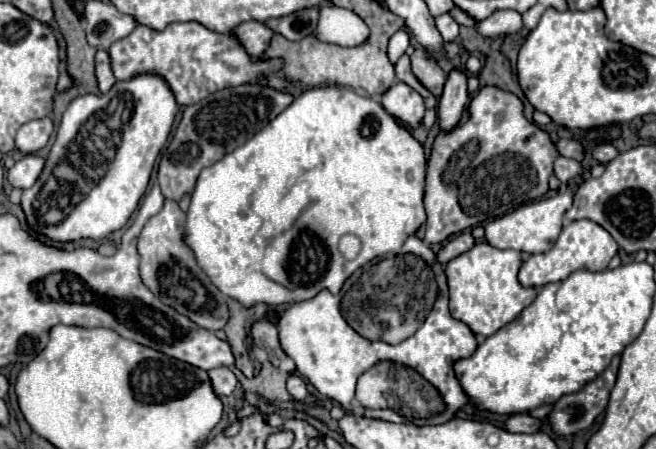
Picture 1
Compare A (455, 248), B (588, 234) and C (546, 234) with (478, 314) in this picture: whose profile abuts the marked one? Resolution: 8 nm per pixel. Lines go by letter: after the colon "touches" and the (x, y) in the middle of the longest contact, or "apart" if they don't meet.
A: touches (459, 254)
B: touches (520, 282)
C: touches (503, 248)

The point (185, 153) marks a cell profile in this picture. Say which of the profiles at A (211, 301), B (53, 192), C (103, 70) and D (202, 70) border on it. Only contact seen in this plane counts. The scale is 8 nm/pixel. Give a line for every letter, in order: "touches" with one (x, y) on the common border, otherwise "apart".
A: touches (171, 199)
B: touches (162, 150)
C: apart
D: touches (220, 90)

